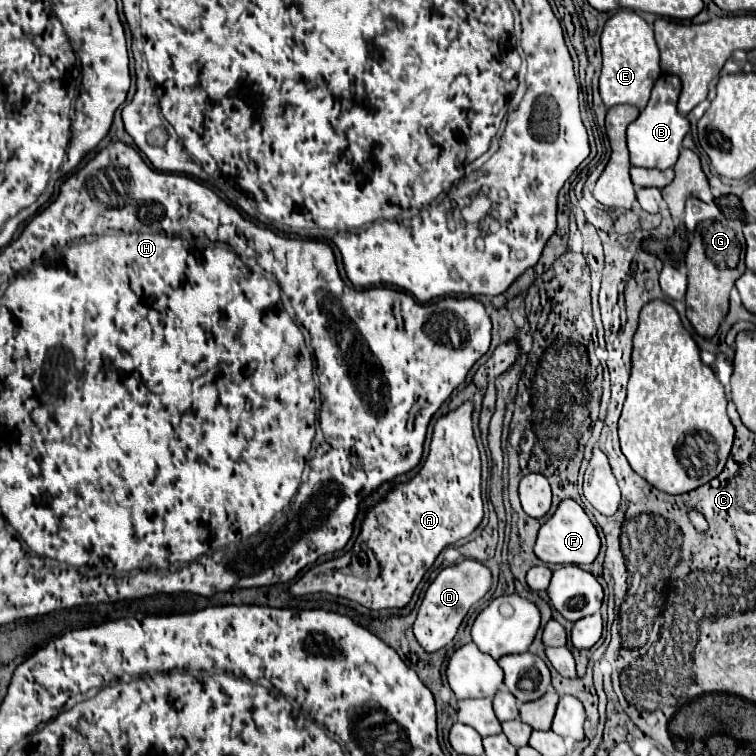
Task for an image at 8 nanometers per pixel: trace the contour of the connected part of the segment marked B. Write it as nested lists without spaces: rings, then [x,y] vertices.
[[[664,73],[652,89],[652,97],[648,101],[648,105],[644,107],[644,111],[640,111],[638,119],[634,123],[630,123],[628,127],[628,151],[630,151],[630,163],[634,167],[652,167],[652,169],[668,169],[674,167],[680,147],[682,147],[682,139],[690,129],[690,121],[678,113],[676,109],[676,101],[680,95],[682,83],[676,75],[668,75]]]

